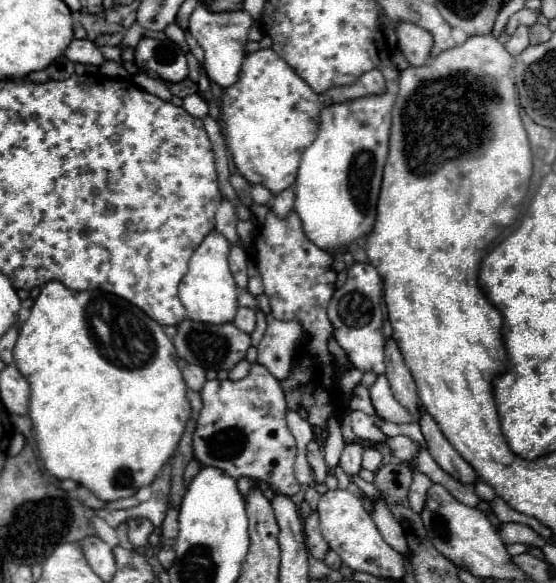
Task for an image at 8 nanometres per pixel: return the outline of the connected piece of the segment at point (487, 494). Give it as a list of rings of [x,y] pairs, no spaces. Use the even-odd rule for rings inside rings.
[[[477,479],[475,481],[475,493],[479,495],[479,499],[483,499],[483,501],[491,501],[493,497],[495,497],[495,493],[493,493],[493,489],[485,483],[485,481],[481,481],[481,479]]]

